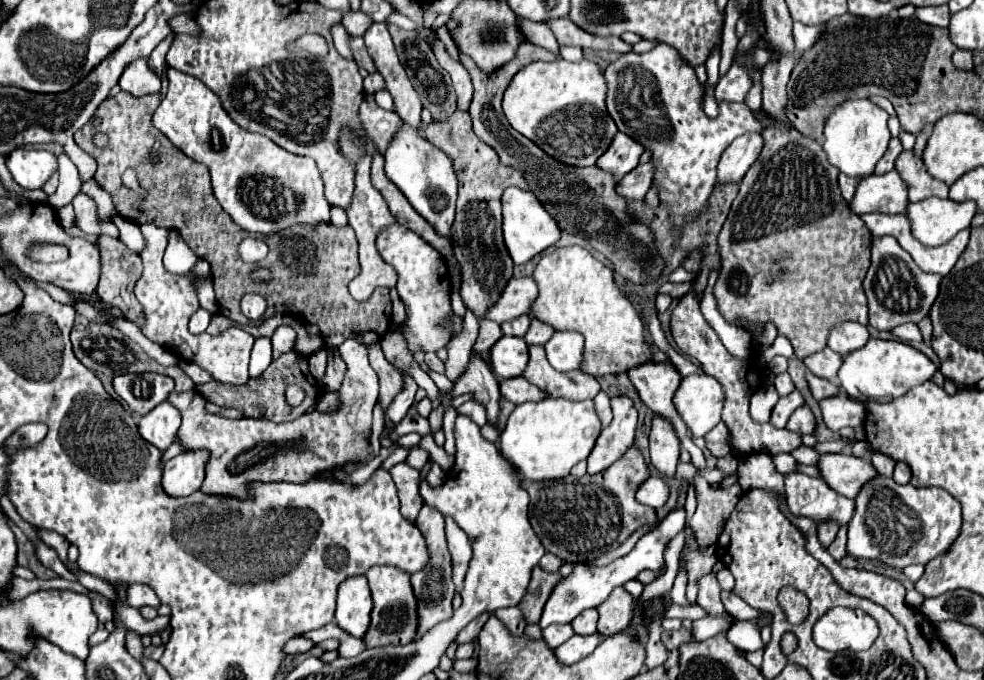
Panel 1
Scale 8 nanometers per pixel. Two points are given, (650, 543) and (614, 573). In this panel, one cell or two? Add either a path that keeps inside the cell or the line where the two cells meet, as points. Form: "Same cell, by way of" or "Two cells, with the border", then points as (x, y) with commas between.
Same cell, by way of (633, 560)

